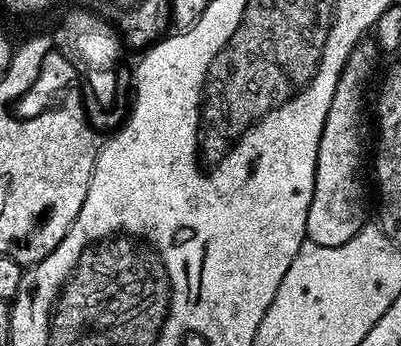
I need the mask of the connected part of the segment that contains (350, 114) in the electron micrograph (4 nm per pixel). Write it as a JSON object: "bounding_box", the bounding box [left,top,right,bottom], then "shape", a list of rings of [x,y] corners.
{"bounding_box":[306,40,378,248],"shape":[[[361,40],[352,49],[344,70],[340,73],[338,88],[334,88],[334,98],[330,100],[330,110],[326,112],[326,124],[322,124],[322,136],[318,140],[318,160],[314,172],[314,196],[310,200],[310,212],[306,216],[306,238],[307,241],[326,248],[338,248],[338,244],[346,244],[346,240],[353,238],[366,224],[366,218],[364,218],[364,93],[368,90],[368,77],[371,76],[372,69],[376,66],[376,54],[378,55],[378,47],[372,40]]]}

